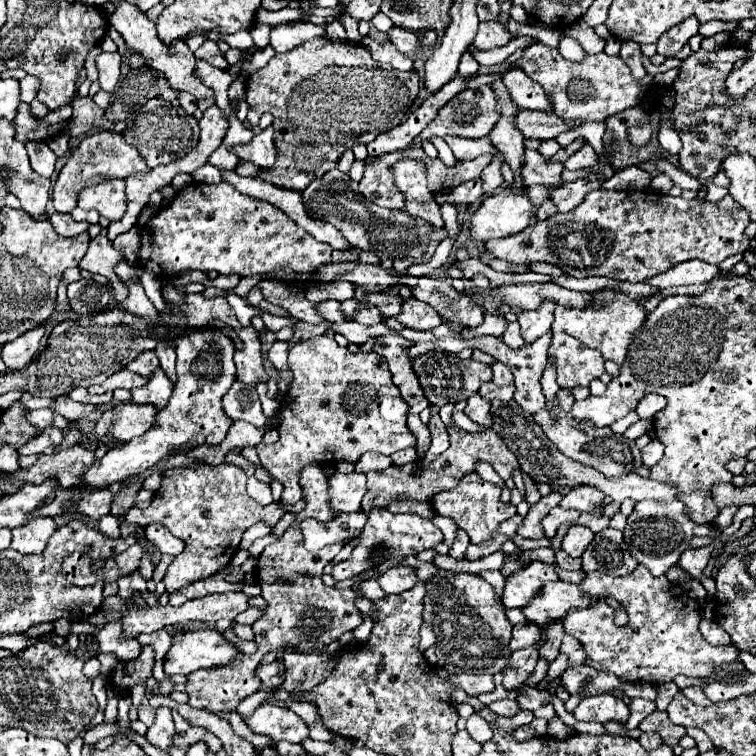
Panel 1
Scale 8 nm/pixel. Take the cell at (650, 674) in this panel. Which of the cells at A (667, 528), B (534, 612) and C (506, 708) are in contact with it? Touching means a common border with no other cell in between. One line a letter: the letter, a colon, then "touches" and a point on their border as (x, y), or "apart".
A: touches (649, 571)
B: touches (581, 608)
C: apart

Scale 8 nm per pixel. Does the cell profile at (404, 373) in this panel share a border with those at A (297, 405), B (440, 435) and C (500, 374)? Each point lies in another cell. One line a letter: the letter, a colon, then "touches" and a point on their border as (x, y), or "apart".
A: touches (400, 395)
B: touches (429, 433)
C: apart

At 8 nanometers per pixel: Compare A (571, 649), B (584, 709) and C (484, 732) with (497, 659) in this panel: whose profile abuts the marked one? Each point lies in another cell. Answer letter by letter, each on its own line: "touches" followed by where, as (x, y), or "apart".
A: apart
B: apart
C: apart

